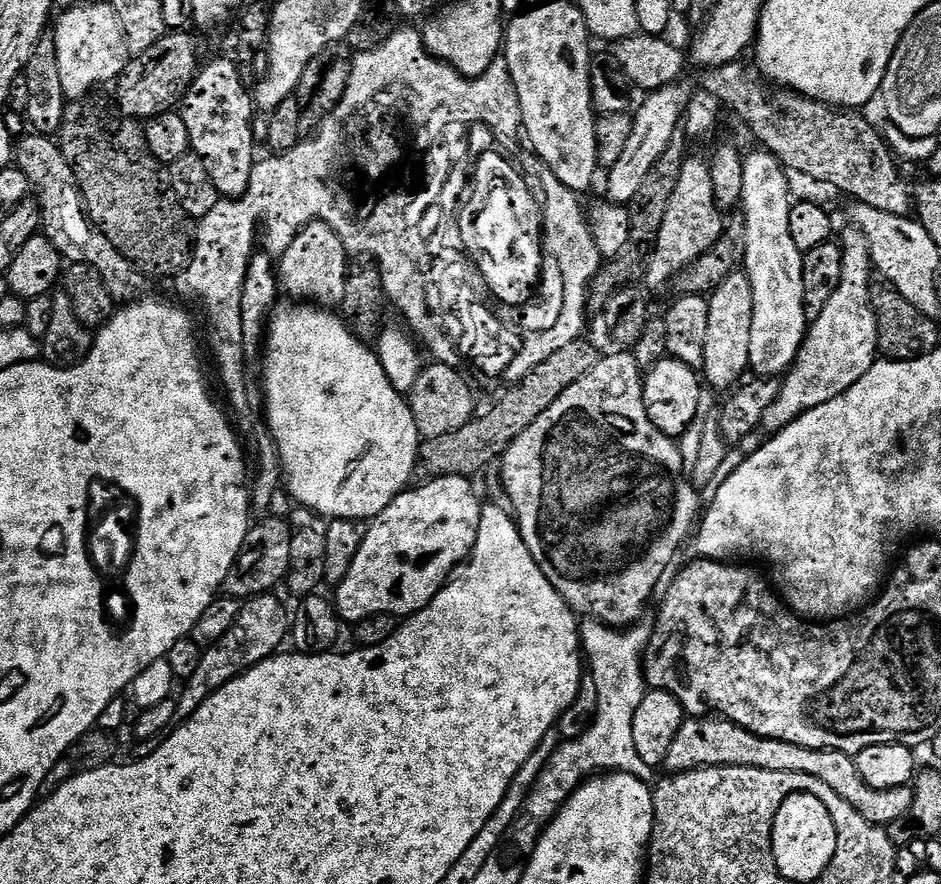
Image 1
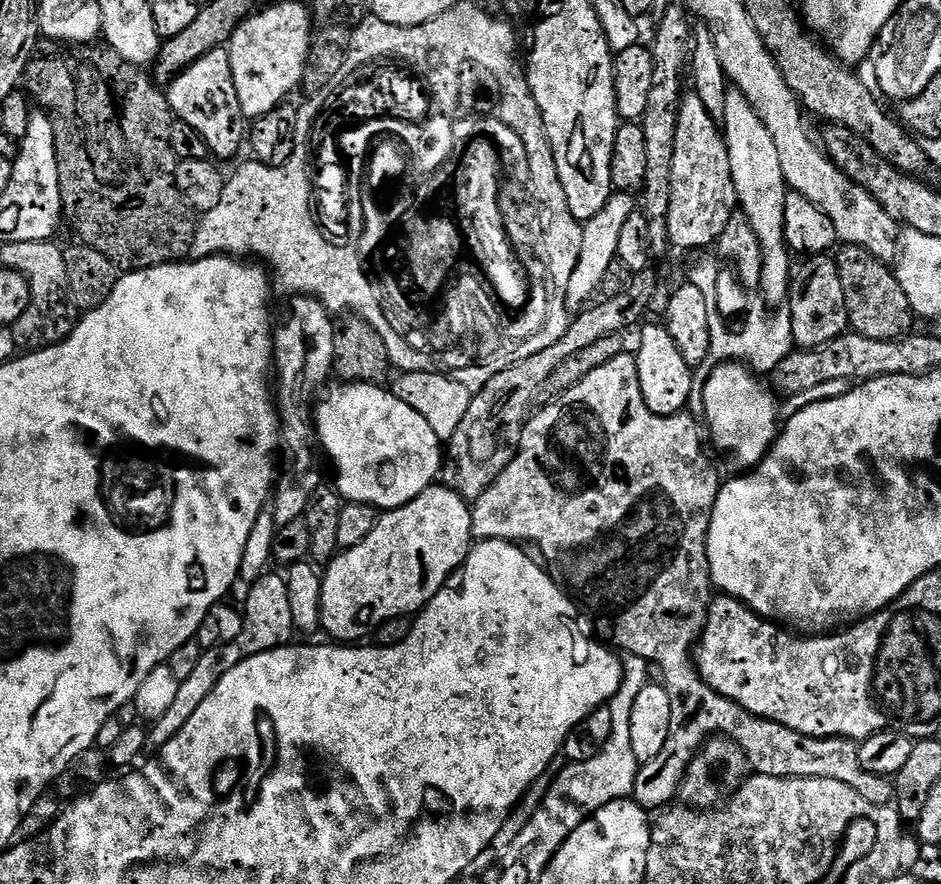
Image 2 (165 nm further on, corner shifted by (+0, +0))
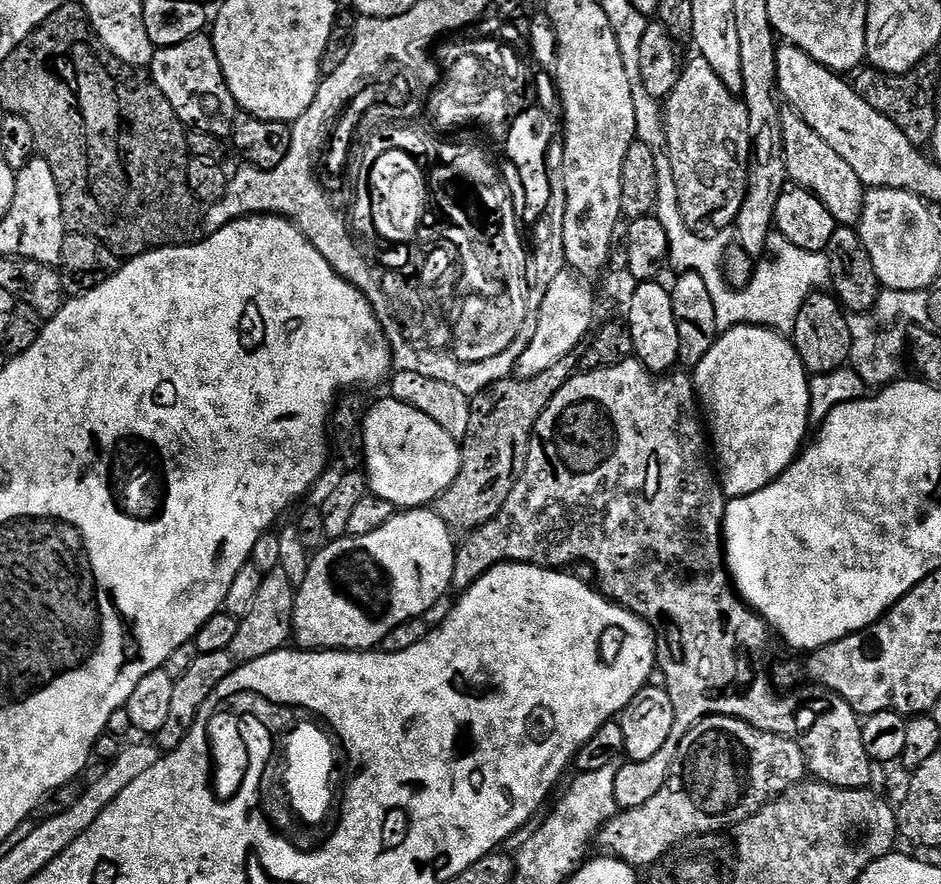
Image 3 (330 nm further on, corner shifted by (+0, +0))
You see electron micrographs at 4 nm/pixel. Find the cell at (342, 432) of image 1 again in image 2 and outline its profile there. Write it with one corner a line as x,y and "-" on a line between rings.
340,382
336,385
338,385
337,388
329,387
316,405
316,432
320,435
321,447
330,461
331,467
332,464
336,467
334,487
341,497
353,504
373,504
378,509
391,510
408,504
414,498
418,498
418,494
422,494
427,488
433,487
442,472
442,442
438,438
438,434
434,434
434,430
430,430
426,418
422,418
422,414
418,414
418,410
413,410
410,406
406,406
406,402
402,402
387,387
378,384
345,382

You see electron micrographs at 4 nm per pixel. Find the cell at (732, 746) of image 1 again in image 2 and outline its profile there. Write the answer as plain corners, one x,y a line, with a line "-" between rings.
632,354
614,358
610,362
606,362
606,366
598,366
598,370
594,370
594,374
586,374
586,378
582,378
582,382
578,382
578,386
574,386
562,393
561,396
555,397
535,416
536,413
525,423
520,445
516,451
516,456
510,462
510,466
506,466
506,470
502,470
502,474
498,474
498,478
492,484
490,492
490,497
492,496
492,516
490,513
484,512
483,503
476,502
471,505
472,535
480,540
497,539
516,542
519,541
519,536
524,540
533,540
540,547
541,554
544,555
545,561
543,560
543,563
545,565
552,564
552,568
550,567
552,579
568,593
569,597
575,598
577,601
585,600
588,603
589,610
596,616
608,616
615,608
624,608
617,614
616,621
612,624
612,636
616,639
617,644
615,644
615,647
621,653
630,656
641,656
643,660
651,662
655,667
657,664
660,667
661,674
664,675
662,683
666,694
670,694
670,734
666,738
666,746
662,746
658,758
650,758
650,762
641,764
638,770
638,778
634,782
634,790
632,791
636,803
640,804
645,810
653,810
652,808
660,810
671,805
679,797
680,783
684,781
688,764
696,757
696,753
704,747
709,738
719,734
728,737
738,746
742,746
742,750
748,759
748,767
757,776
773,776
774,778
791,778
794,780
833,780
850,786
850,790
862,794
862,798
866,798
866,802
891,805
896,794
895,783
887,776
879,776
862,767
858,759
857,741
846,740
843,736
818,738
817,736
798,734
798,730
790,730
773,720
758,718
754,714
750,714
750,710
746,710
730,698
726,698
714,691
702,679
700,672
696,668
692,651
708,624
708,605
714,599
714,585
710,576
710,566
708,565
708,527
710,526
710,518
722,483
722,477
716,473
711,458
704,453
704,444
700,441
701,421
688,410
673,416
654,414
650,410
650,406
646,406
646,402
642,398
642,386
638,382
636,357

